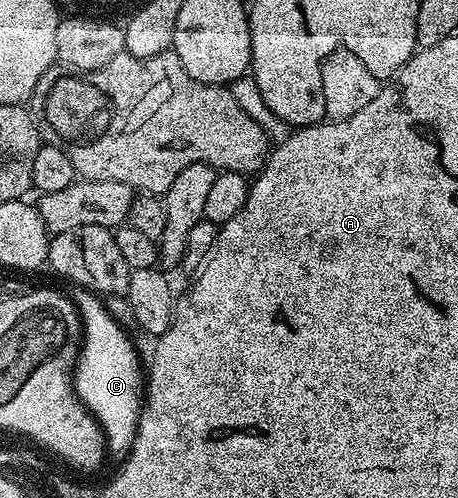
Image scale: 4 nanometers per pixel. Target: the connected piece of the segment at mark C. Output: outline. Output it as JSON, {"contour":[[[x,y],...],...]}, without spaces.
{"contour":[[[77,287],[69,290],[68,296],[74,302],[82,326],[83,338],[80,342],[78,363],[74,375],[74,387],[78,390],[78,397],[86,405],[86,410],[98,420],[102,428],[102,436],[106,439],[106,452],[112,458],[124,459],[130,454],[134,436],[138,430],[138,415],[142,411],[144,400],[144,369],[140,364],[136,350],[128,334],[114,321],[106,310],[103,302],[88,289]]]}

